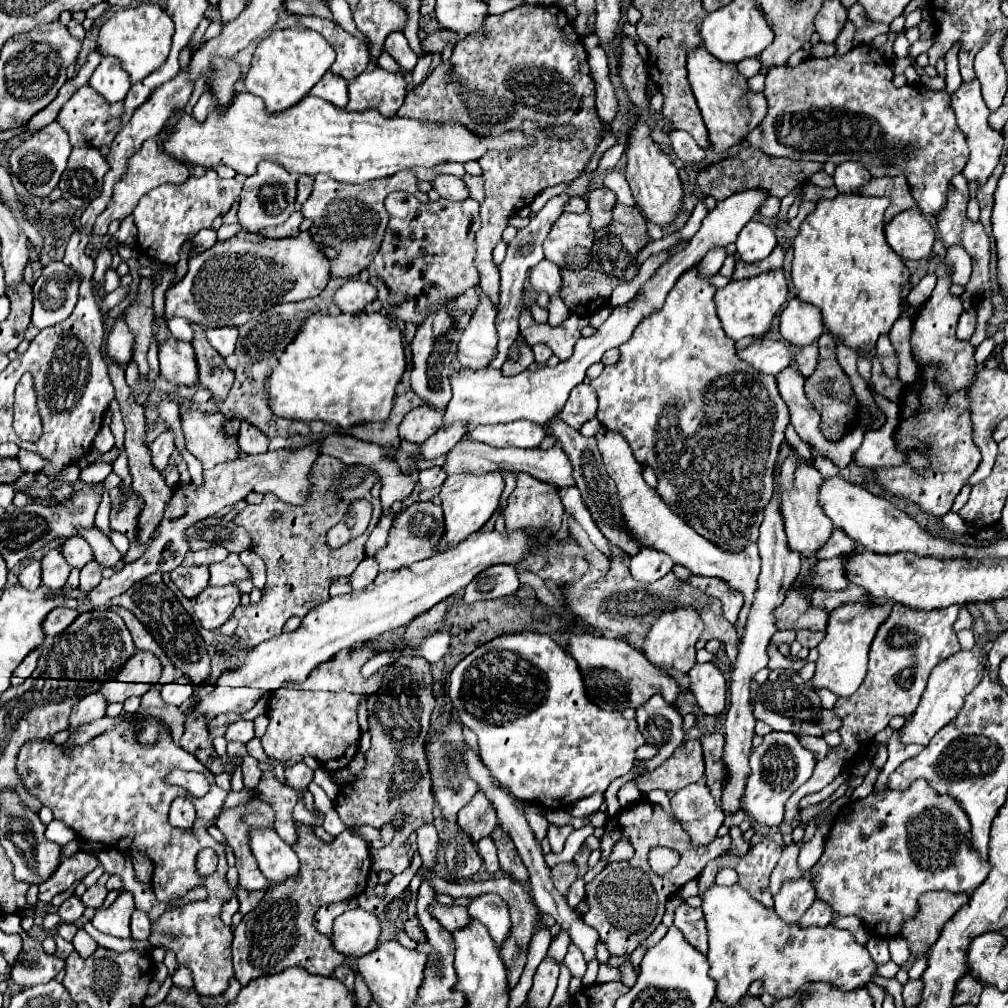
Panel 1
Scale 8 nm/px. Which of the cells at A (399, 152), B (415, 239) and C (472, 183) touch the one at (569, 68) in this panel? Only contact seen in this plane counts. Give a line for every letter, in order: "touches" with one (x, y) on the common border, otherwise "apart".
A: touches (476, 134)
B: touches (475, 244)
C: touches (483, 189)

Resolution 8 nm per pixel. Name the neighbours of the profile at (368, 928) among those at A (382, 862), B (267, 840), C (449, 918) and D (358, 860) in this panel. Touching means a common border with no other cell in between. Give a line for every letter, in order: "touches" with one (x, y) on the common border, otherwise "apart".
A: apart
B: apart
C: apart
D: touches (335, 949)

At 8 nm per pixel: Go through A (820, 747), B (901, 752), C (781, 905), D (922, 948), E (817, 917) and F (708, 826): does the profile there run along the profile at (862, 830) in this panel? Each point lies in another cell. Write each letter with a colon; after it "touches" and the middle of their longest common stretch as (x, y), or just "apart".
A: apart
B: touches (879, 791)
C: touches (812, 883)
D: touches (917, 911)
E: touches (825, 902)
F: apart

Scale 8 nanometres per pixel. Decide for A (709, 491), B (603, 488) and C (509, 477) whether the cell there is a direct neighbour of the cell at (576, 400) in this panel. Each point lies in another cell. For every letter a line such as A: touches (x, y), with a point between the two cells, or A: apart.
A: touches (596, 397)
B: touches (567, 423)
C: apart

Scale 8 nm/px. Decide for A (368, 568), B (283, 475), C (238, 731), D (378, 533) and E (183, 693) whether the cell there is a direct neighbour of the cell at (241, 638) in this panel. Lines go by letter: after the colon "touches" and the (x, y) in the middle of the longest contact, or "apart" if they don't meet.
A: touches (355, 567)
B: touches (309, 488)
C: apart
D: touches (369, 534)
E: apart

